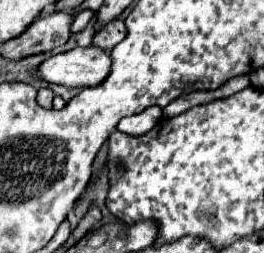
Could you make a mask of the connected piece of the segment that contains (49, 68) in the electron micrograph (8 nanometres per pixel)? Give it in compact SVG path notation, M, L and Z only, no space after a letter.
M77 47L73 51L49 57L37 71L43 81L65 87L101 85L111 71L111 55L99 47Z

